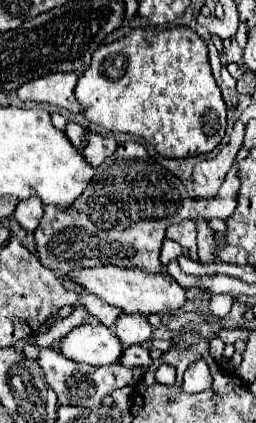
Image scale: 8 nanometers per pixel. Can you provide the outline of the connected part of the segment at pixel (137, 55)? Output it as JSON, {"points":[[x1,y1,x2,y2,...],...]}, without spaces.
{"points":[[137,27,129,35,121,37,119,41,99,47,91,59,89,69,79,77,79,81,75,73,45,75,23,83,17,91,17,97,21,101,37,101,37,103,63,107,71,113,81,113,79,107,81,103,85,109,85,117,89,121,113,133,131,133,135,137,141,137,147,143,151,143,159,155,167,159,185,159,185,157,209,153,221,143,227,129,225,103,209,67,207,45,189,27,173,27,165,31,145,31]]}

